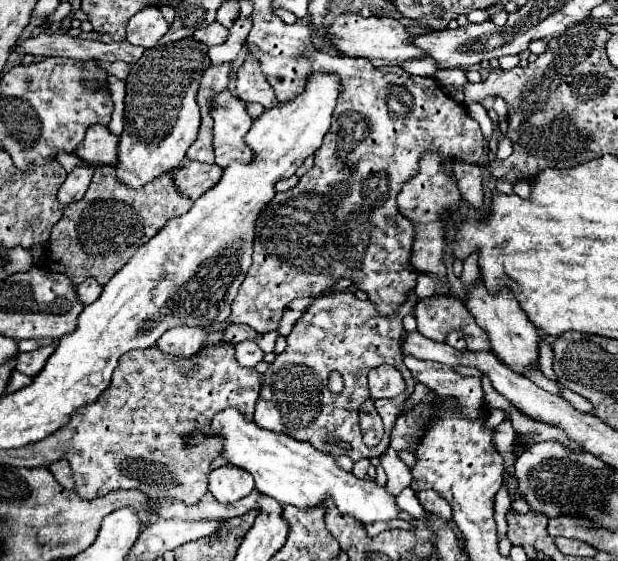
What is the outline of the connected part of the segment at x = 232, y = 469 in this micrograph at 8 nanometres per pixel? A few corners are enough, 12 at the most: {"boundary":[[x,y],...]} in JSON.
{"boundary":[[235,465],[213,469],[209,491],[219,503],[253,491],[251,473]]}

